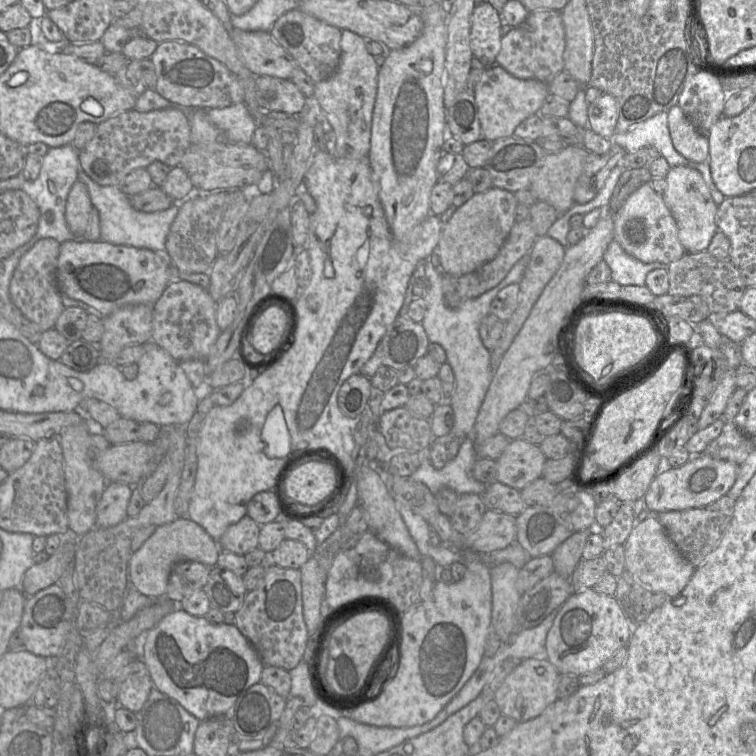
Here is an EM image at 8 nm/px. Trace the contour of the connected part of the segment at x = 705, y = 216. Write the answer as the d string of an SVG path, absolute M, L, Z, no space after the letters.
M689 164L670 168L665 177L667 187L662 198L676 221L678 237L686 253L706 251L717 232L715 204L700 172Z

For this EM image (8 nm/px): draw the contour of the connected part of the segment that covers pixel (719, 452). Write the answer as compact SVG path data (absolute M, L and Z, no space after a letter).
M726 421L721 434L708 444L700 456L741 466L754 450L754 438L743 433L734 421Z

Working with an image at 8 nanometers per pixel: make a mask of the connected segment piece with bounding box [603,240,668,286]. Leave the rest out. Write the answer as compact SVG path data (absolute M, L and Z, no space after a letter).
M615 240L609 244L603 260L611 269L611 280L621 286L644 286L650 271L668 266L659 262L641 262L627 254Z

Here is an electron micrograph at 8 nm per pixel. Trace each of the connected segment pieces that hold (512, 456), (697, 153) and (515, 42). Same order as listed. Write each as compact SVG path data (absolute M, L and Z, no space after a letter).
M520 437L511 440L496 461L496 481L522 490L542 477L547 458L539 445L531 444Z
M679 105L673 106L668 111L668 129L674 148L689 162L708 161L707 134L696 129Z
M535 10L518 26L503 27L501 49L495 64L519 79L536 79L547 84L564 70L565 29L560 11Z

